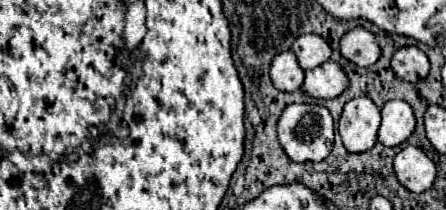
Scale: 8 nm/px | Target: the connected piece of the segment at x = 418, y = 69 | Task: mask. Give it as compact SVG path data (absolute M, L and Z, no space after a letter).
M416 46L400 48L392 56L390 66L392 66L392 72L396 74L396 78L406 80L406 82L418 82L418 80L426 78L428 70L430 70L430 62L428 62L426 54Z

